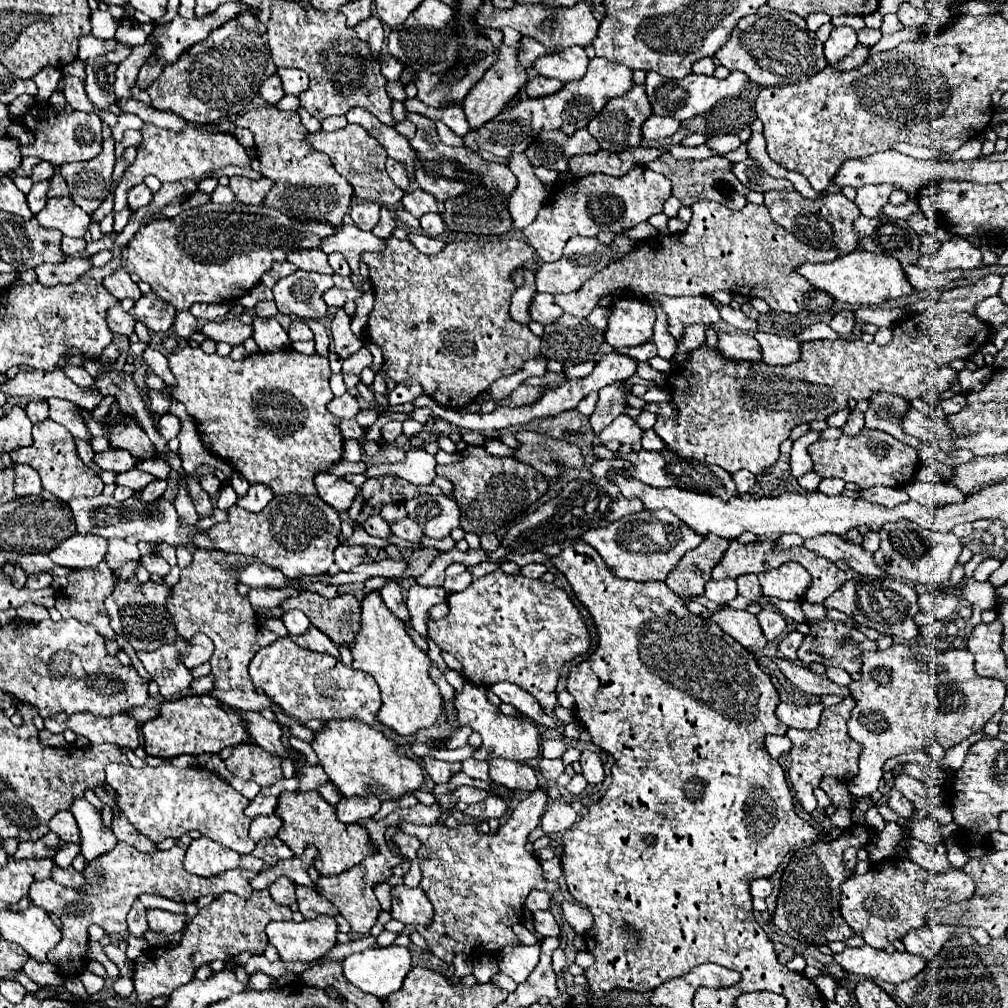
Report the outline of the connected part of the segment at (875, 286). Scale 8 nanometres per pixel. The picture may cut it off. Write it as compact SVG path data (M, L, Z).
M856 249L848 255L842 255L842 257L834 259L832 263L802 265L802 267L798 267L798 273L804 275L820 291L826 291L828 295L832 295L834 299L850 303L850 305L860 305L860 307L882 305L888 299L908 297L914 291L914 287L908 283L906 273L898 259L892 259L888 255L860 251L860 249Z

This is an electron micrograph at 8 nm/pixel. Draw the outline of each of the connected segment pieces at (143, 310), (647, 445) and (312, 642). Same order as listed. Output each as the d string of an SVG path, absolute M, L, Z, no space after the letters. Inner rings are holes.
M150 291L148 295L142 295L136 305L134 305L134 315L138 317L140 323L144 323L150 331L156 333L164 333L168 331L174 321L176 321L176 307L172 307L170 303L164 303L154 291Z
M646 431L642 435L642 449L646 449L646 451L664 451L666 443L654 431Z
M310 627L308 633L304 633L302 637L290 637L292 641L296 641L300 647L310 647L312 651L318 651L318 653L328 653L332 657L340 657L340 651L336 647L336 643L324 635L322 631L318 631L316 627Z

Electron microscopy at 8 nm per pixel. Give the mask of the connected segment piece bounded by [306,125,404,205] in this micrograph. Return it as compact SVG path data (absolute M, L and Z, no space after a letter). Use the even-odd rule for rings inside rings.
M346 125L344 129L334 133L320 129L316 133L308 133L306 141L314 149L326 153L332 159L336 171L352 185L356 197L366 201L376 201L382 205L396 205L404 197L404 191L396 187L392 179L386 175L386 167L384 167L388 157L386 149L372 135L368 135L368 131L364 131L360 125Z

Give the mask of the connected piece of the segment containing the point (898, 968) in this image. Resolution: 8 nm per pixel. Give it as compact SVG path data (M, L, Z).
M862 945L856 949L846 947L842 953L836 953L834 959L848 973L866 975L868 979L882 979L892 985L912 979L926 965L920 955L898 951L890 955L870 945Z

